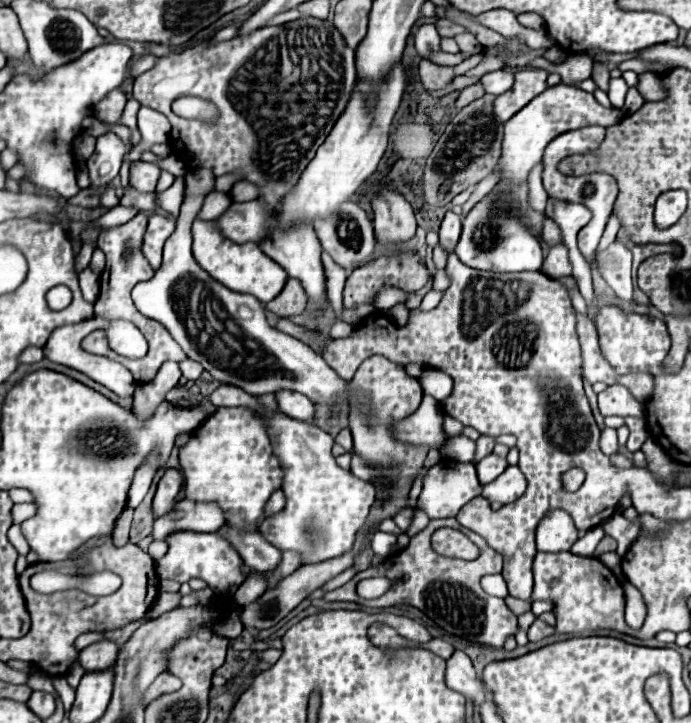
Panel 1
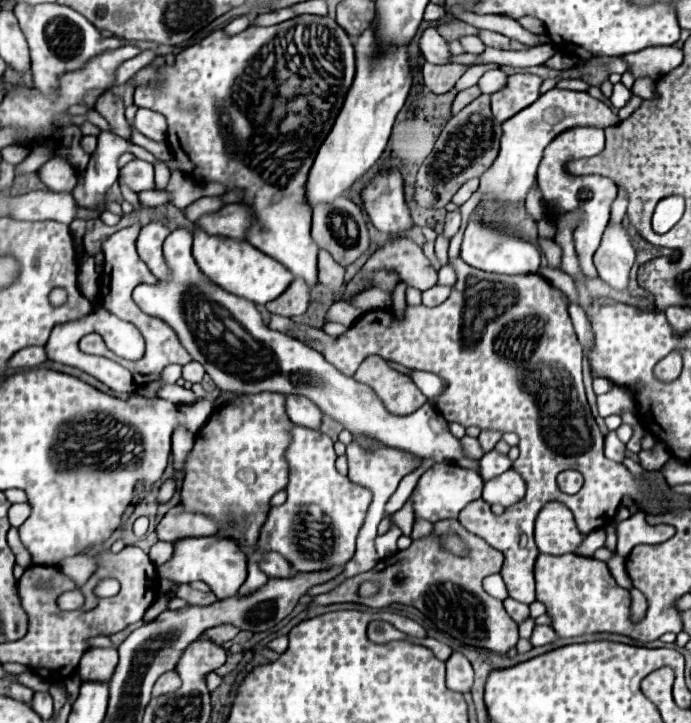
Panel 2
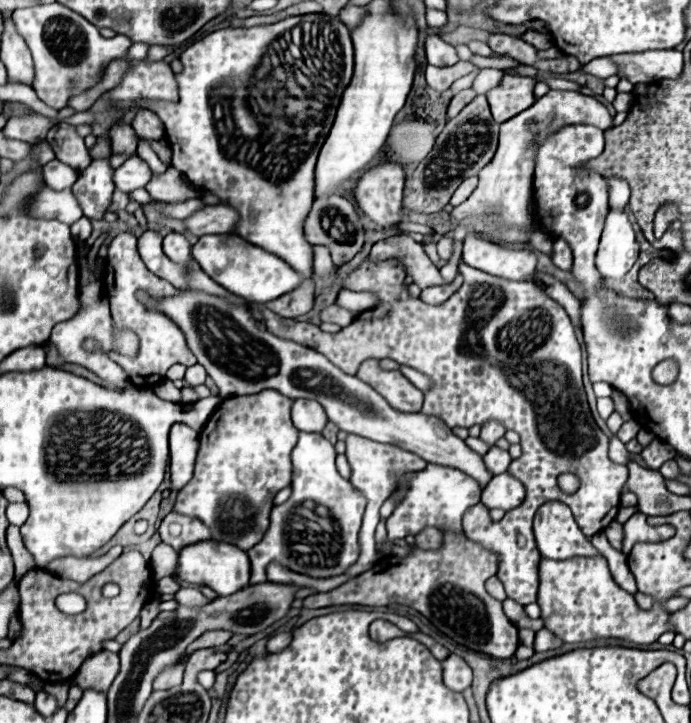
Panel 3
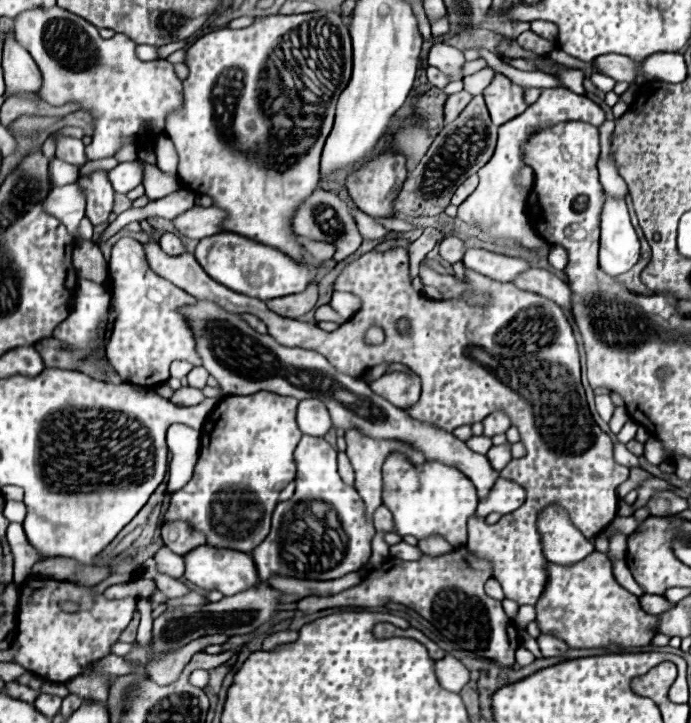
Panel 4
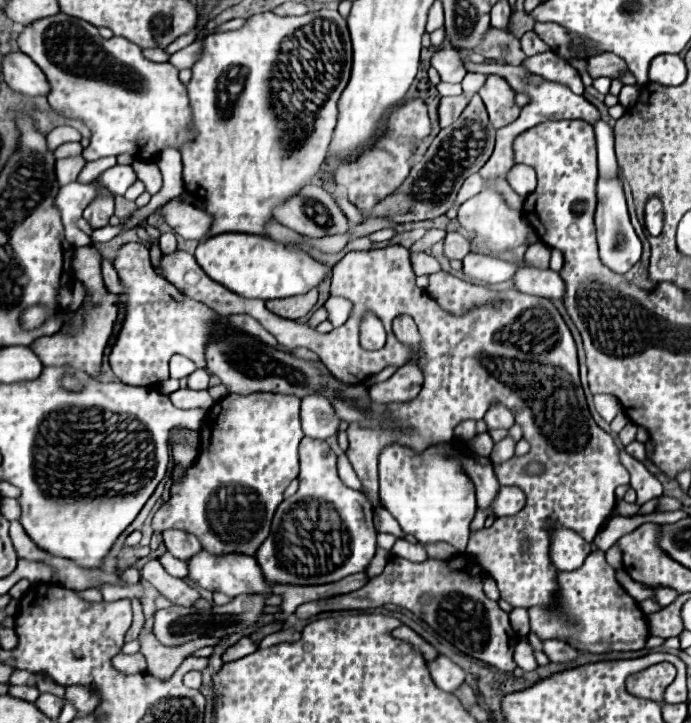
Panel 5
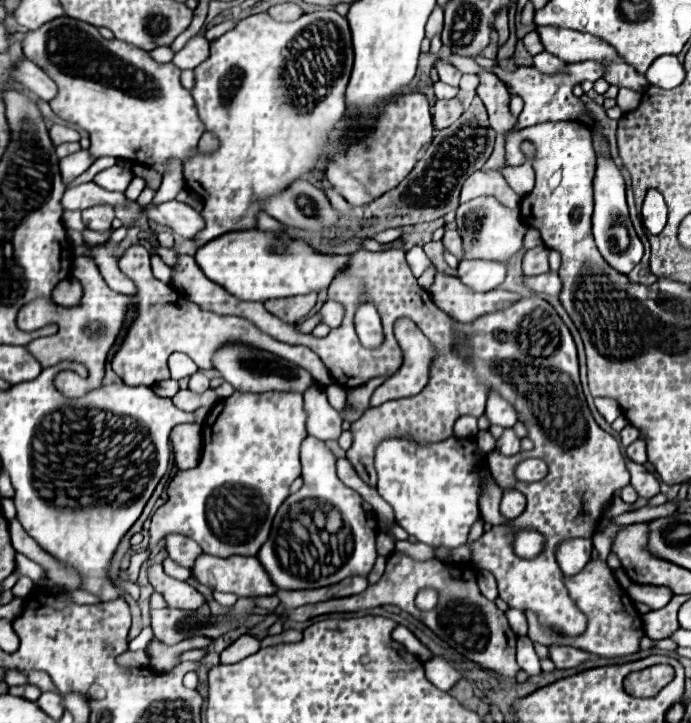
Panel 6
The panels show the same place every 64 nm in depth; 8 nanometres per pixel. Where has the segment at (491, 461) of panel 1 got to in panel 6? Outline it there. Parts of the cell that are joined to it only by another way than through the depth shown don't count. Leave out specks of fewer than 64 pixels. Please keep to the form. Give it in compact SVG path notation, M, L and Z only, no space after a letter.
M506 428L506 430L502 432L502 436L498 438L498 442L496 442L496 448L498 448L502 454L512 456L512 454L520 452L520 440L522 440L522 438L518 438L512 428Z

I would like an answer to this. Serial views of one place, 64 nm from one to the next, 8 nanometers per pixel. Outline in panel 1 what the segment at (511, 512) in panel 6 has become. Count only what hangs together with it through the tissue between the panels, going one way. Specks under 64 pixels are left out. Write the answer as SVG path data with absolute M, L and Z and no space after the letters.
M508 466L506 472L498 476L498 480L484 486L482 496L490 502L508 504L518 500L518 496L522 496L524 490L526 490L526 478L522 476L522 472L518 470L518 466Z

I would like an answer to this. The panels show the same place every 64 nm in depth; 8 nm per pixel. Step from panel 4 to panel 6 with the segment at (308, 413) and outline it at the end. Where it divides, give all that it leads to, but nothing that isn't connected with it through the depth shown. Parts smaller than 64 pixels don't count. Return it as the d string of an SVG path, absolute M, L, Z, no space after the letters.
M314 384L304 392L304 408L308 412L308 434L318 440L338 440L342 434L340 412L330 408L326 400L326 386Z

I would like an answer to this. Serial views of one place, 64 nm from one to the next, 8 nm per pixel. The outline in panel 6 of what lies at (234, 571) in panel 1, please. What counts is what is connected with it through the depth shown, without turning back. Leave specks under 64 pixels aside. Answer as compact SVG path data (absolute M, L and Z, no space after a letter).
M202 554L196 560L192 572L200 584L210 588L216 586L220 592L232 592L242 598L272 596L278 592L254 556L232 556L218 560L216 556Z

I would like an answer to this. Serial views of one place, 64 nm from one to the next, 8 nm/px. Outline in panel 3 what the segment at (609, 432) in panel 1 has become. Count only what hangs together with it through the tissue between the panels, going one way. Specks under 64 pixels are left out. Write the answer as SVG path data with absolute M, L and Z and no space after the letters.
M616 436L610 438L610 460L616 464L632 462L632 454L626 450L626 446Z

